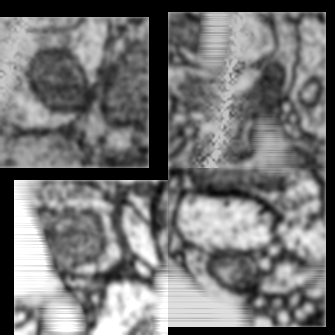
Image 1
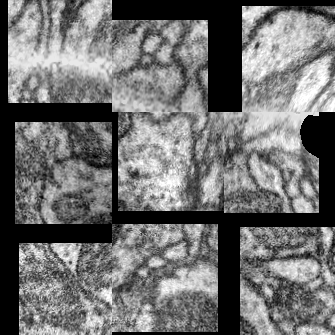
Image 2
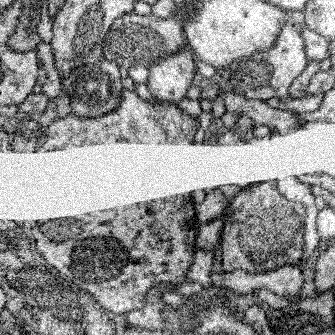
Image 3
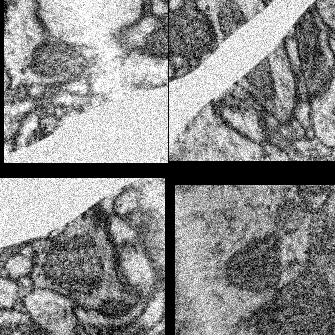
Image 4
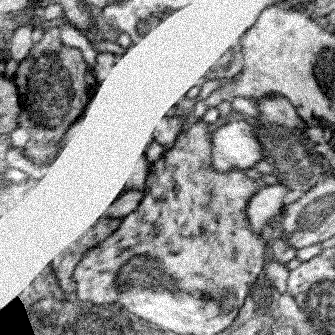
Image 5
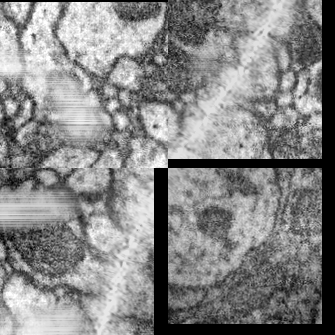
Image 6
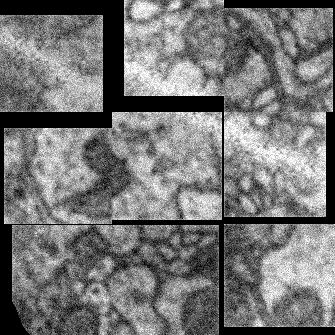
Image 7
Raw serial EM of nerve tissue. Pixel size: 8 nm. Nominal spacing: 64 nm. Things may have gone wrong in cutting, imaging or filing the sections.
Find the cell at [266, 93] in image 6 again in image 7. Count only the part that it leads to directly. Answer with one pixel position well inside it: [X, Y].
[131, 291]

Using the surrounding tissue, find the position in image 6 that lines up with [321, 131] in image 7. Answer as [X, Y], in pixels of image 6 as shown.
[0, 98]

